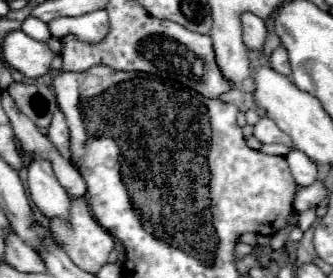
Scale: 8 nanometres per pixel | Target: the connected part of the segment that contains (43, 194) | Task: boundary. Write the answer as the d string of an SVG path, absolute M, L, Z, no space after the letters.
M31 160L29 166L29 194L33 204L45 218L69 218L69 194L53 174L49 160Z

